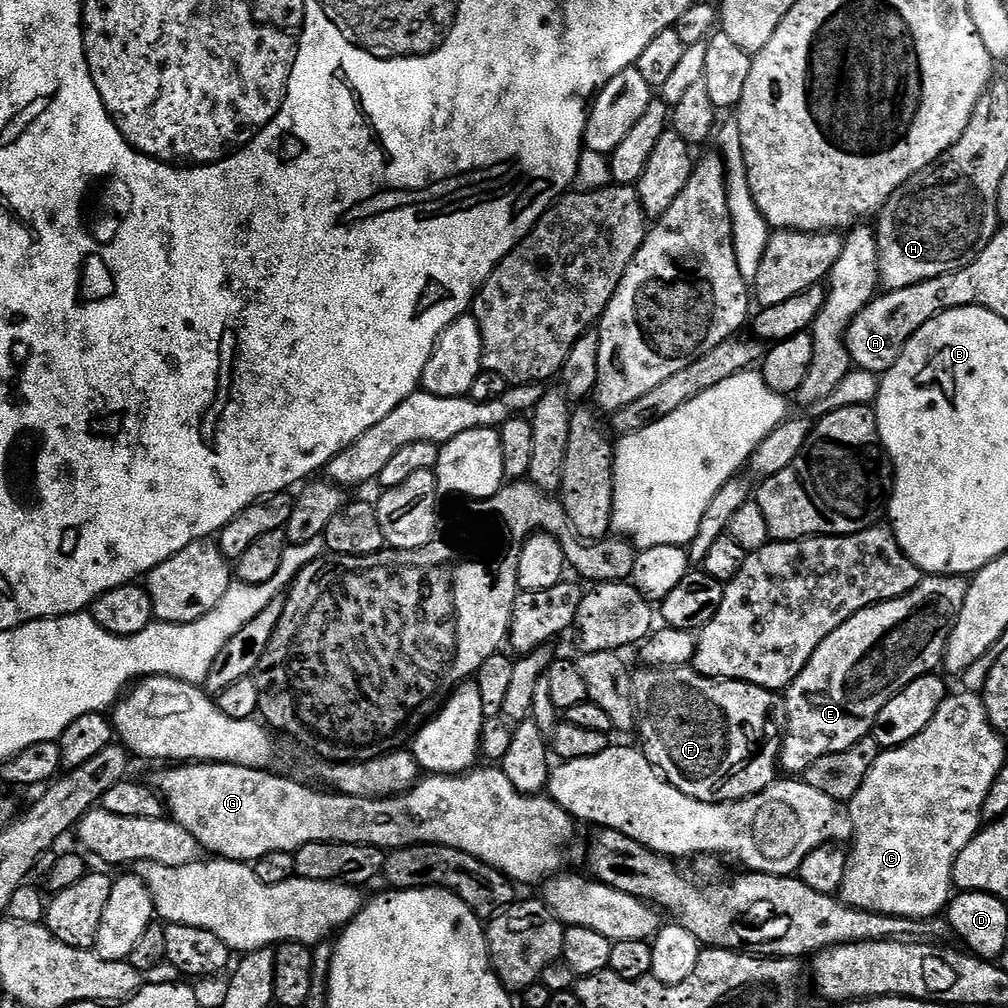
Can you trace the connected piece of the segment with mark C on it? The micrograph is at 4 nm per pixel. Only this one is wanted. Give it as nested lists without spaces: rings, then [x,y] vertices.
[[[967,690],[961,691],[961,693],[961,696],[949,694],[946,697],[942,706],[938,706],[938,714],[934,714],[934,718],[930,718],[930,726],[926,726],[926,730],[922,730],[922,734],[910,738],[910,742],[906,742],[902,746],[881,751],[870,774],[866,774],[866,782],[862,782],[858,794],[854,794],[854,798],[847,805],[848,816],[852,820],[852,839],[850,841],[852,853],[849,851],[846,856],[844,881],[840,886],[838,896],[843,903],[848,904],[851,908],[881,912],[887,916],[900,916],[904,920],[936,918],[947,909],[948,901],[954,892],[952,882],[954,862],[958,858],[958,854],[962,850],[966,850],[968,843],[976,837],[976,833],[981,831],[982,802],[986,802],[986,794],[990,794],[990,785],[994,783],[994,778],[998,778],[998,770],[1002,770],[1006,766],[1006,760],[1004,760],[1005,737],[992,729],[983,699],[977,693]]]

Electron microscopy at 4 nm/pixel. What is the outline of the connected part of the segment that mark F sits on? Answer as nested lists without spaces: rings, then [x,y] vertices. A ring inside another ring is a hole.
[[[691,666],[686,668],[644,668],[640,670],[640,673],[637,671],[632,678],[632,697],[636,707],[638,737],[640,736],[641,744],[639,744],[639,747],[642,749],[644,757],[655,766],[657,772],[678,790],[682,790],[682,794],[711,804],[729,804],[732,800],[744,800],[748,796],[766,790],[778,779],[780,745],[786,731],[786,713],[784,700],[776,696],[779,695],[773,689],[759,688],[741,680],[712,680],[708,676],[698,674],[695,668]]]

